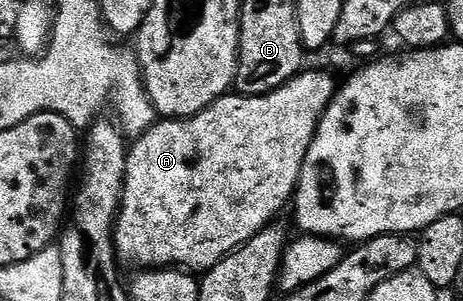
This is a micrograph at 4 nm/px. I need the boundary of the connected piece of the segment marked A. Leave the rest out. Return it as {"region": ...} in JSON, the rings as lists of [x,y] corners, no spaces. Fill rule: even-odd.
{"region":[[[302,71],[274,92],[262,96],[243,96],[226,94],[211,106],[207,106],[196,116],[184,118],[161,118],[153,127],[148,128],[142,136],[136,137],[129,148],[125,182],[121,193],[121,211],[117,214],[117,223],[113,225],[113,246],[115,256],[122,265],[130,264],[133,270],[148,270],[150,268],[172,268],[188,270],[193,274],[204,274],[217,265],[224,256],[230,256],[235,249],[241,247],[255,234],[274,223],[277,212],[286,211],[287,205],[294,199],[297,183],[303,170],[303,162],[307,158],[307,150],[311,150],[311,142],[317,133],[321,116],[327,110],[331,98],[339,87],[338,81],[333,81],[329,72]]]}

